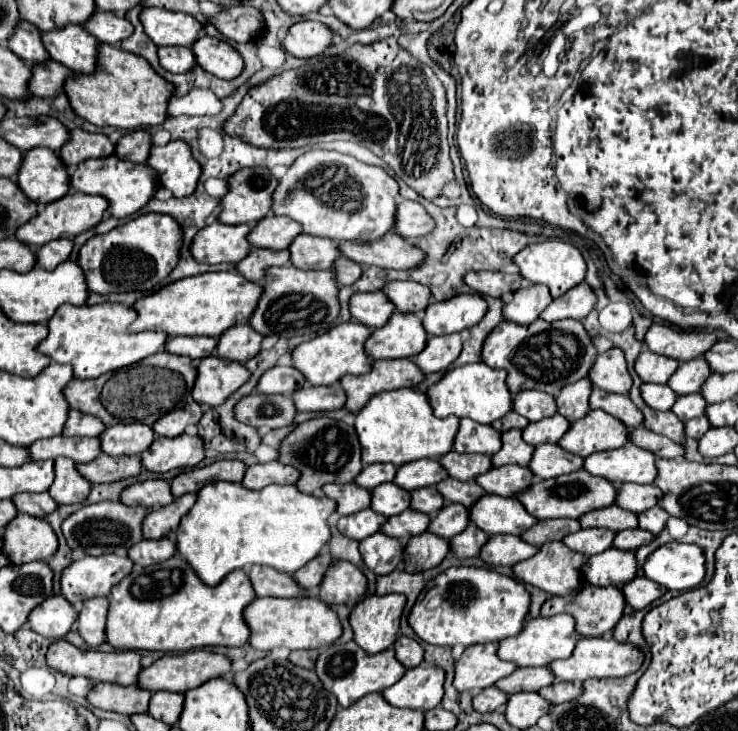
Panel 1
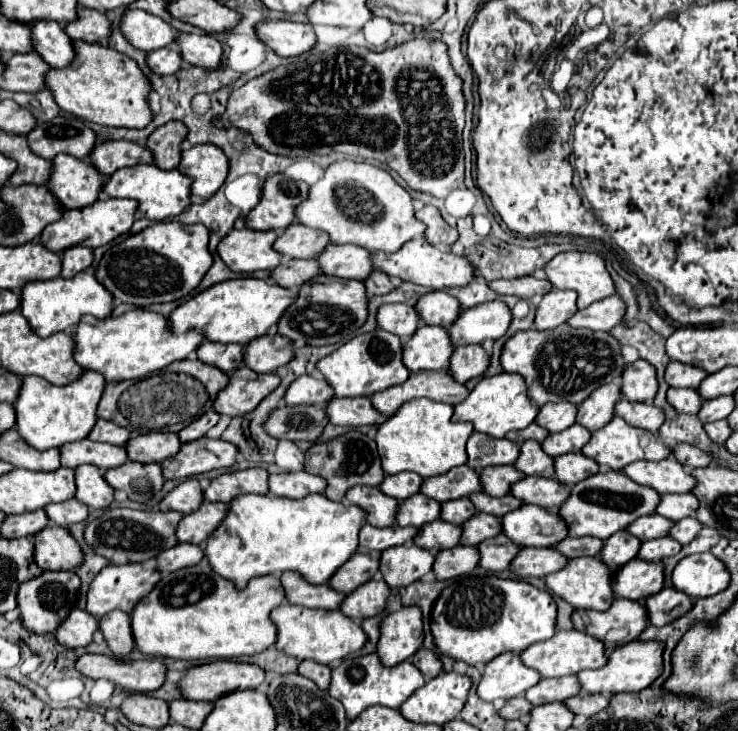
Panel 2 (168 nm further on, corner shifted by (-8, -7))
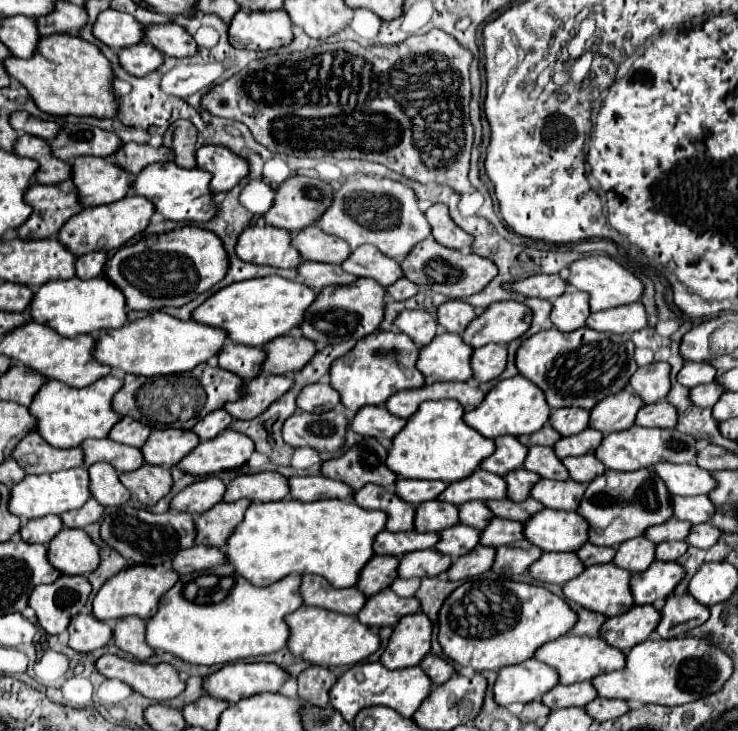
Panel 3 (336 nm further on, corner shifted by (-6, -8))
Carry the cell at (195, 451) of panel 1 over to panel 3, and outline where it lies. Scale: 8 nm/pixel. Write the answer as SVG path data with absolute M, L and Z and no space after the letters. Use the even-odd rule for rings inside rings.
M227 429L215 439L201 441L195 451L179 463L179 469L191 475L213 475L245 465L253 453L255 443L251 443L247 435Z

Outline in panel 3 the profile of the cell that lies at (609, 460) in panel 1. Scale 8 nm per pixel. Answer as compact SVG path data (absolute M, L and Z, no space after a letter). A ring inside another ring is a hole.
M663 461L653 469L667 483L671 495L709 495L717 487L713 475L695 463L675 465Z

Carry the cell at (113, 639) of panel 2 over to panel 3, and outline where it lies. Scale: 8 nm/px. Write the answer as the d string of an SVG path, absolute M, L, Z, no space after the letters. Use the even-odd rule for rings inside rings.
M123 617L117 621L113 637L115 637L115 645L127 653L131 653L133 657L137 657L139 661L147 661L149 657L155 655L155 649L151 649L145 641L145 619L137 619L137 617Z

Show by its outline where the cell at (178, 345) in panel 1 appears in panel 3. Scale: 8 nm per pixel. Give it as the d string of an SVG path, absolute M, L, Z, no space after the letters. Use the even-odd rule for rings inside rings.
M229 341L223 345L223 351L217 355L217 359L219 367L239 375L241 379L253 379L261 373L267 355L259 347L243 347Z

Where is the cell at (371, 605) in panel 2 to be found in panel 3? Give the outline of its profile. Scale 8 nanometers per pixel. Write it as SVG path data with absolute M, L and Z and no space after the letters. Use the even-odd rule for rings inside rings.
M391 589L369 597L365 607L359 611L359 621L367 627L393 627L399 623L401 617L417 613L419 611L419 599L409 597L403 599Z

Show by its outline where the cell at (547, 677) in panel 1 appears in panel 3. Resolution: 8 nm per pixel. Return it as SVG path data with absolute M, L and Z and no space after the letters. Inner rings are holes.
M591 681L575 683L575 685L557 685L549 693L541 697L541 701L549 709L563 709L563 707L585 707L597 697L597 691Z

